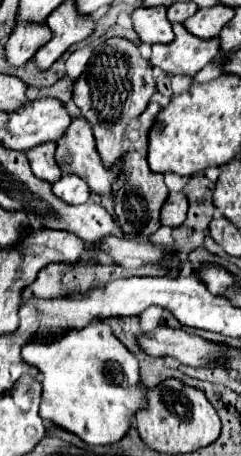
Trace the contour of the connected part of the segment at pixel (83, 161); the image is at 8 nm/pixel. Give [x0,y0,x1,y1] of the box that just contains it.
[54,117,116,193]

